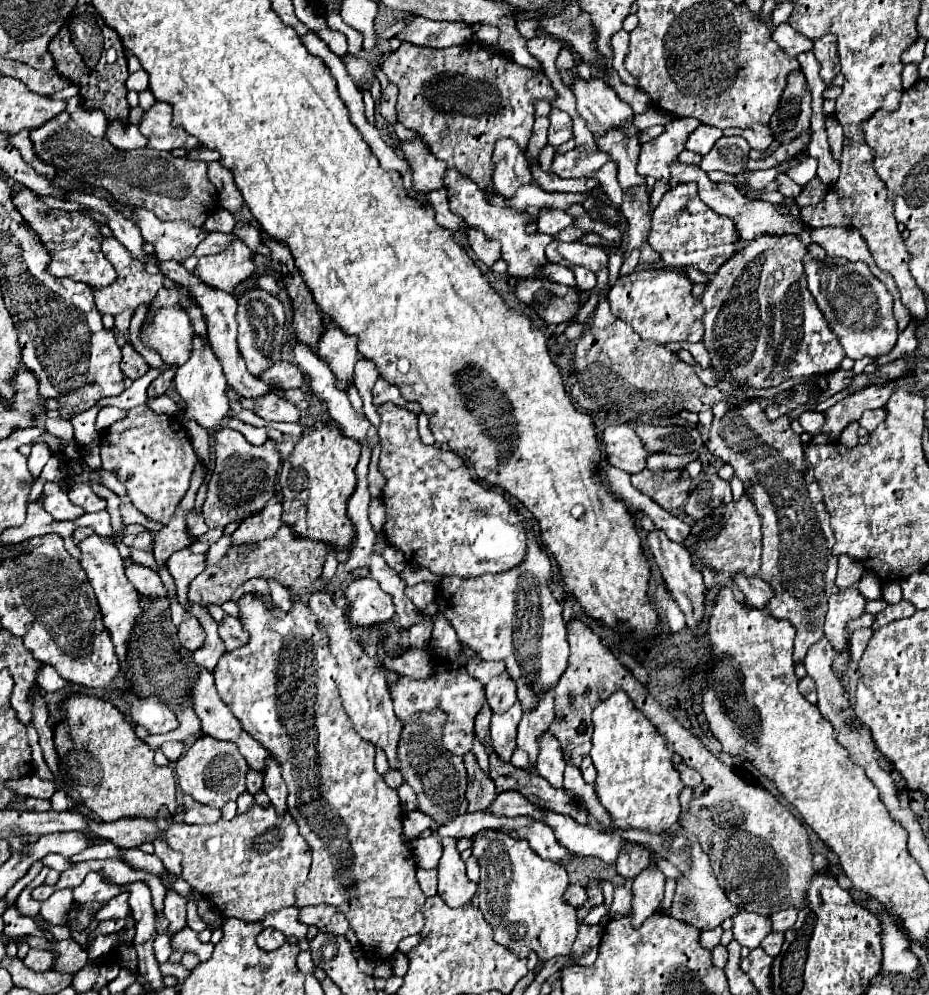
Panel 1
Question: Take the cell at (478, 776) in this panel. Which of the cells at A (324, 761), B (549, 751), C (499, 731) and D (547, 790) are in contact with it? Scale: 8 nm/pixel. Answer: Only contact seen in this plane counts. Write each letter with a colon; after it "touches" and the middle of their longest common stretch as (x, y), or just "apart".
A: apart
B: apart
C: apart
D: touches (493, 782)

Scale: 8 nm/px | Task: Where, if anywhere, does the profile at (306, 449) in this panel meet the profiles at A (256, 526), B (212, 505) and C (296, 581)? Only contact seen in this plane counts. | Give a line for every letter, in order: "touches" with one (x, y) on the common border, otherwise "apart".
A: touches (282, 511)
B: touches (278, 478)
C: touches (305, 536)

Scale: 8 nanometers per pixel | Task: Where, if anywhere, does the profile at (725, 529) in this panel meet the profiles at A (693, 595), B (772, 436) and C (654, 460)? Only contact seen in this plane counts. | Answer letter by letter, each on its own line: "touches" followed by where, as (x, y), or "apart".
A: touches (690, 559)
B: touches (761, 527)
C: apart

